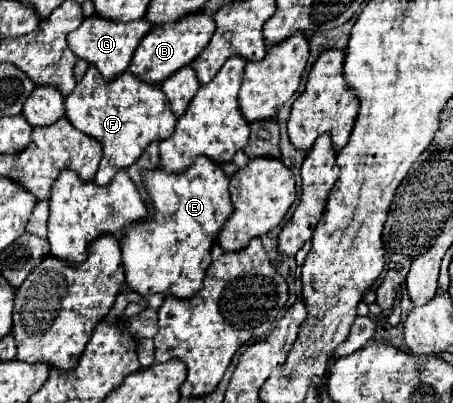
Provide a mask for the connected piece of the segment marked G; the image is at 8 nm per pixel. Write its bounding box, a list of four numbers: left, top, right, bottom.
[68,16,152,80]

